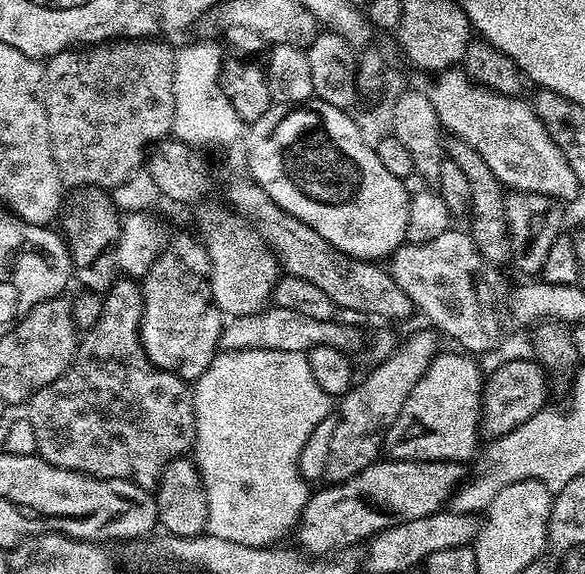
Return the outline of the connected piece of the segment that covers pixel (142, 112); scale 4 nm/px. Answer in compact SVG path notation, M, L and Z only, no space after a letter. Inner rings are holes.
M108 40L106 42L88 44L82 48L63 50L60 54L55 54L53 57L46 59L43 68L43 103L45 104L45 112L49 116L49 132L51 133L51 143L53 144L53 156L55 157L59 174L63 177L64 187L96 186L108 192L112 191L117 184L125 181L134 170L138 170L144 165L145 155L150 147L172 133L176 51L172 48L170 50L163 42L166 41Z

